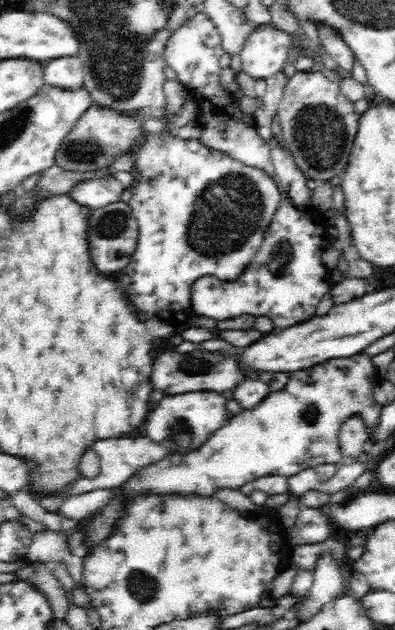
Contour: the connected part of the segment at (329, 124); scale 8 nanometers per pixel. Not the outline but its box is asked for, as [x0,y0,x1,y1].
[274,71,360,182]

